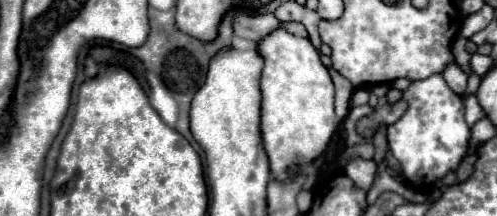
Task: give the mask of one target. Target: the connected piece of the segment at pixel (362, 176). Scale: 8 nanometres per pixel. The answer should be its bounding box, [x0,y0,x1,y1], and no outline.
[343,156,377,190]

